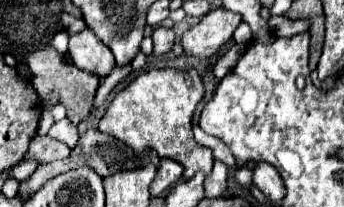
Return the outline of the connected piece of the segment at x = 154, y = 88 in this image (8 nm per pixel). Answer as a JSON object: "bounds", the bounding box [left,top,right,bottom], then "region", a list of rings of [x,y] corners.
{"bounds":[98,69,214,179],"region":[[[150,69],[116,93],[100,119],[98,129],[114,135],[118,141],[124,141],[138,155],[144,149],[154,149],[158,157],[176,159],[184,167],[184,179],[192,179],[196,171],[204,171],[208,175],[214,163],[212,149],[200,147],[192,135],[192,115],[202,99],[204,85],[196,69]]]}

